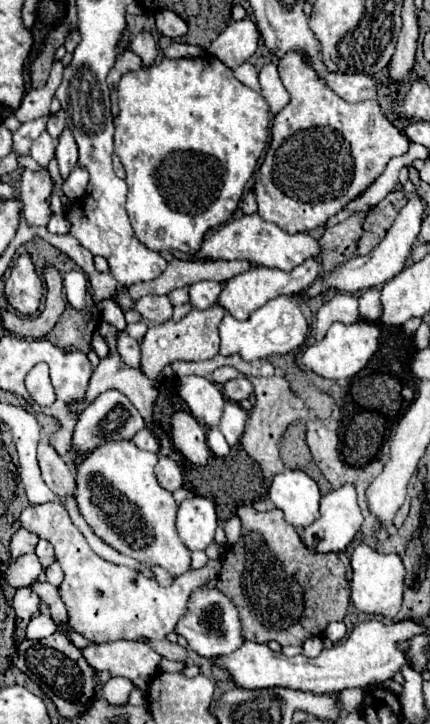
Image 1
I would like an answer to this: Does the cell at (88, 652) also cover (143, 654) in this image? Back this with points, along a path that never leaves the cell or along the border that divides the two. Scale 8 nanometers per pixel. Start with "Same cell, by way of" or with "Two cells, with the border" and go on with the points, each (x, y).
Same cell, by way of (114, 661)

